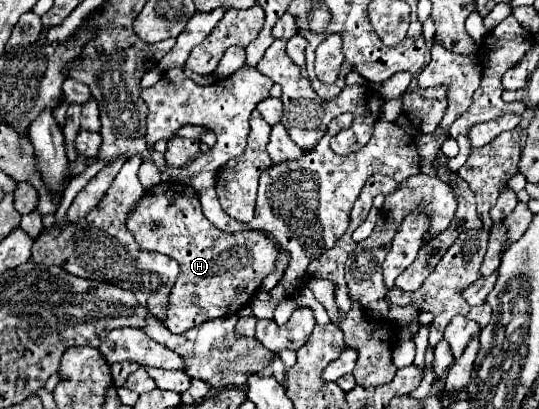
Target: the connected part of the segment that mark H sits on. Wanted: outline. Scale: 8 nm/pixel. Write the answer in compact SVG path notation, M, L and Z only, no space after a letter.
M167 181L159 183L145 191L141 201L131 209L127 215L127 229L133 233L135 241L141 249L147 251L159 251L179 263L179 277L173 285L167 317L161 319L163 325L169 327L171 333L185 333L191 327L197 327L205 321L229 317L237 313L241 307L247 307L251 297L261 287L263 277L275 271L279 247L263 233L263 231L241 231L241 233L223 233L219 231L201 211L201 201L197 193L189 185L183 185L179 181Z

